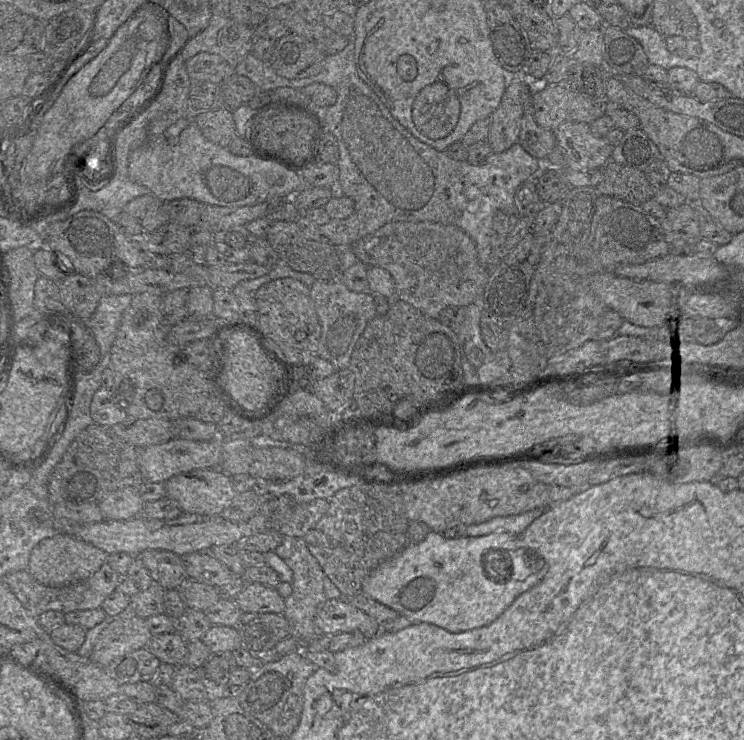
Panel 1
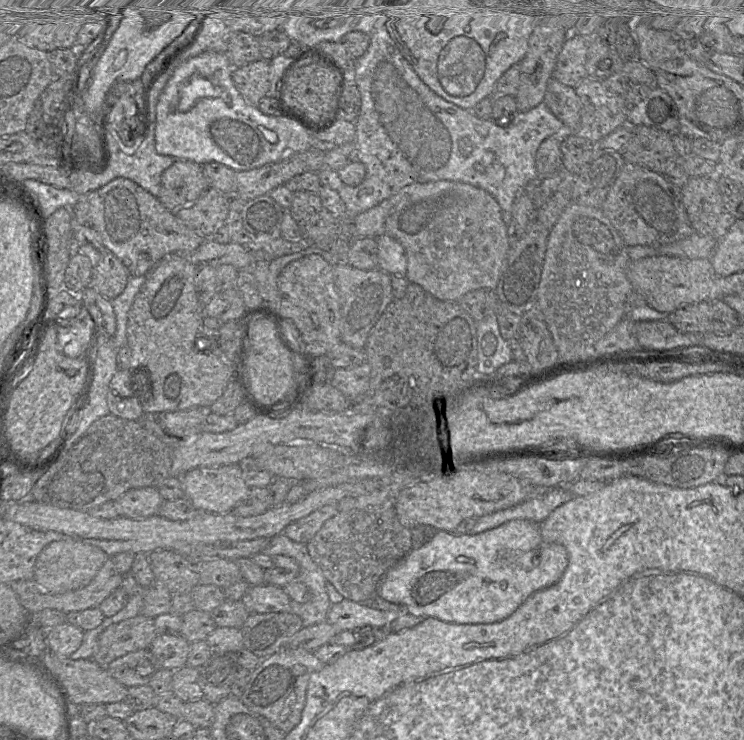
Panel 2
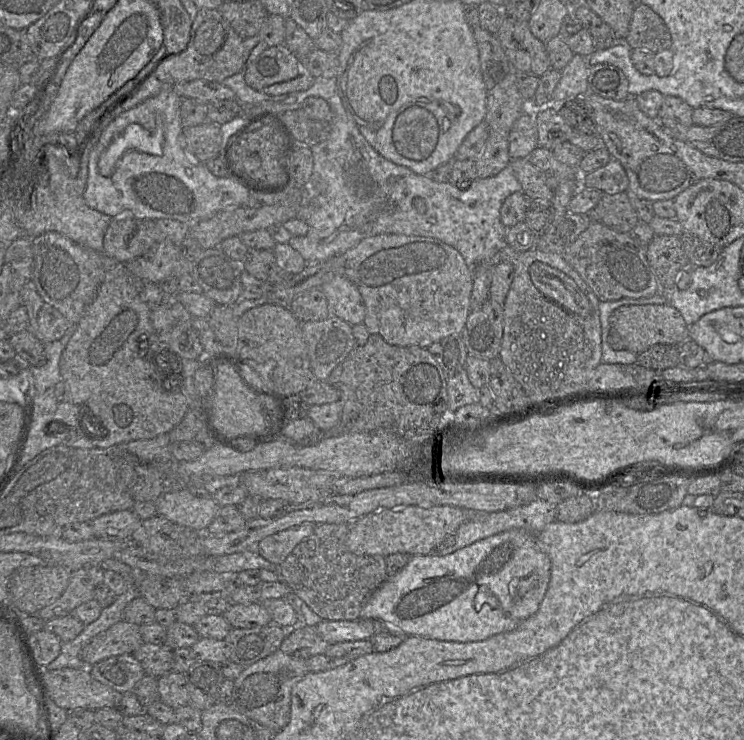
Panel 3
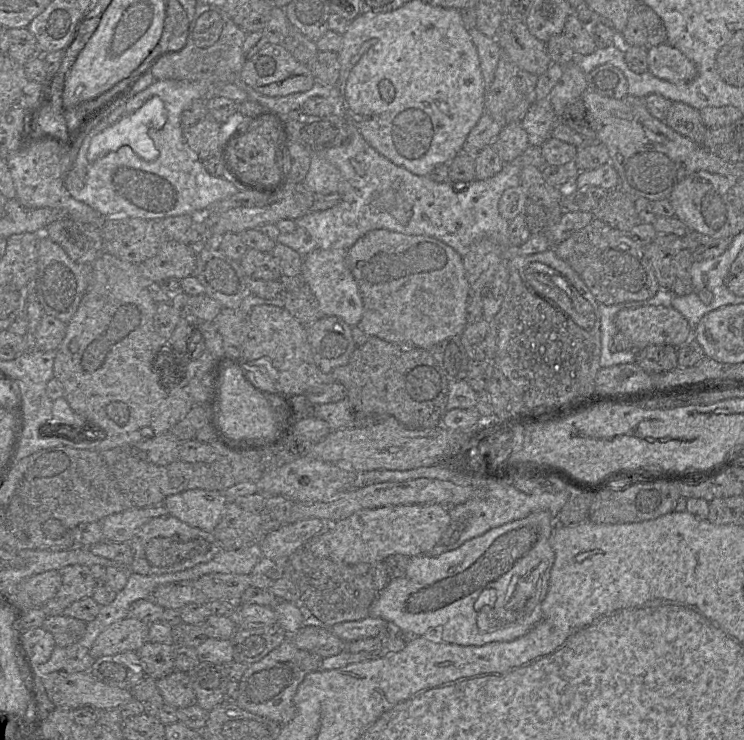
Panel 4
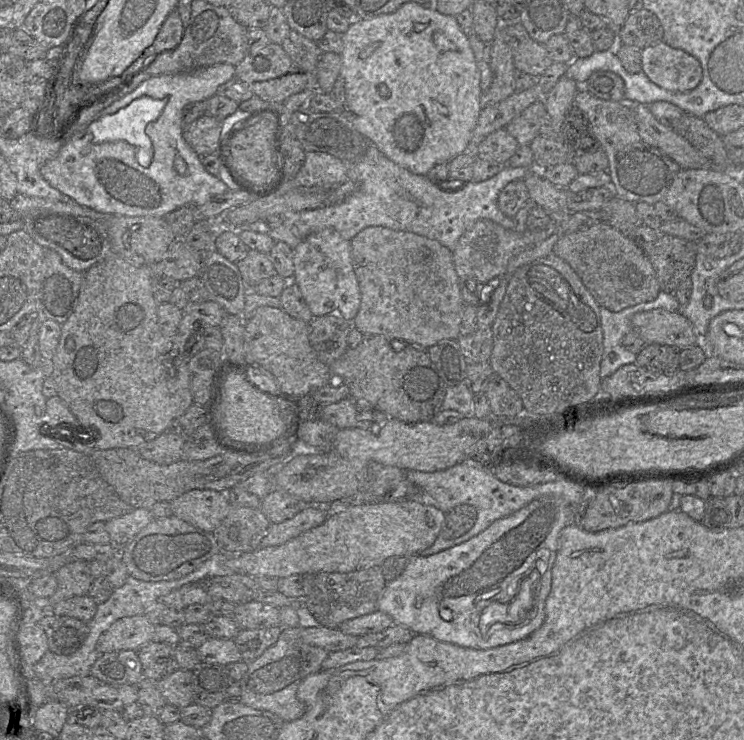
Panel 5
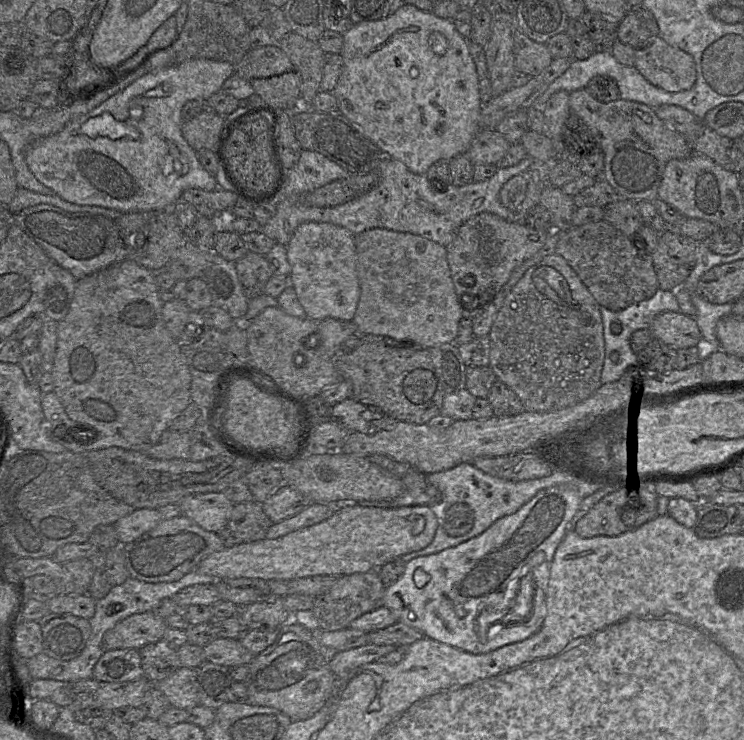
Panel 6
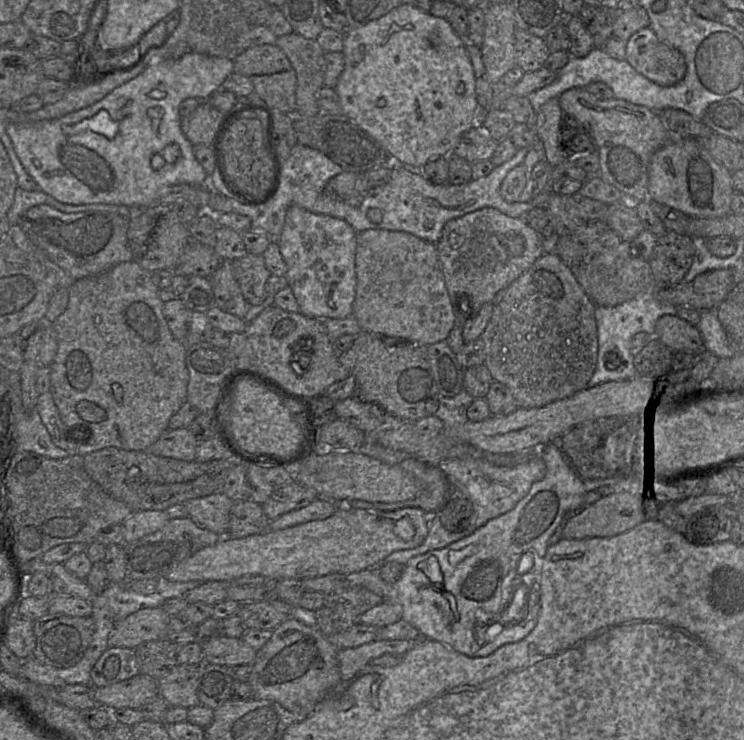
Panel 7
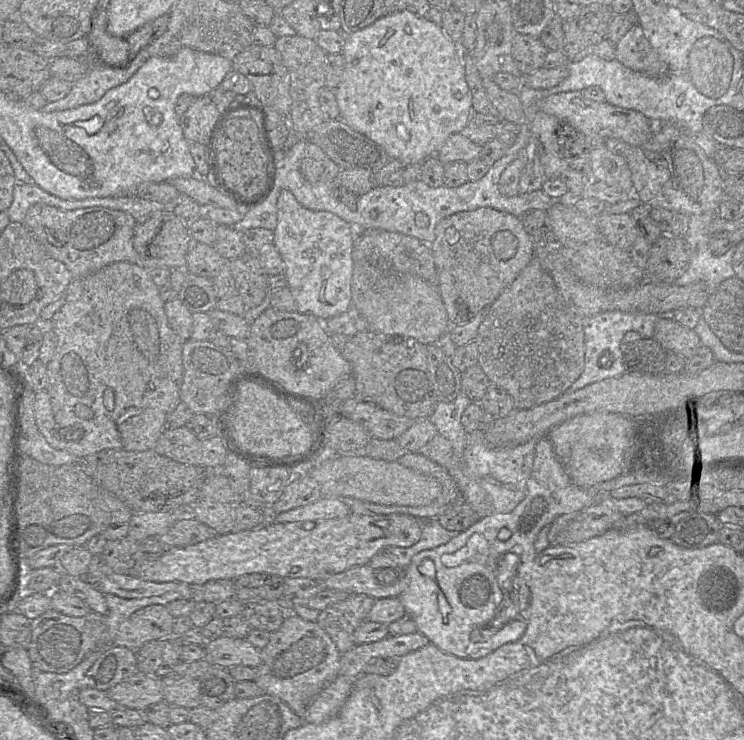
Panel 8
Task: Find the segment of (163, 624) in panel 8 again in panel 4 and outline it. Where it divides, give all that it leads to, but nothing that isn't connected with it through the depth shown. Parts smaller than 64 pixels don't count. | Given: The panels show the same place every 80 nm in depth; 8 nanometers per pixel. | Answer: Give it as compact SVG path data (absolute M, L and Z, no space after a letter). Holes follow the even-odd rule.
M130 617L120 619L96 637L90 649L90 655L97 659L124 652L136 652L149 641L148 633L148 623Z

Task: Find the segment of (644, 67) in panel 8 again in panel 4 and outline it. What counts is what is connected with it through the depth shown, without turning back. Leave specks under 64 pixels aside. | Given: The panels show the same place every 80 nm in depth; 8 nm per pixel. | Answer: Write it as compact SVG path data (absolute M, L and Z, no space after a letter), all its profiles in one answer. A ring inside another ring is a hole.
M667 43L648 49L648 71L677 85L690 83L698 73L694 62Z

